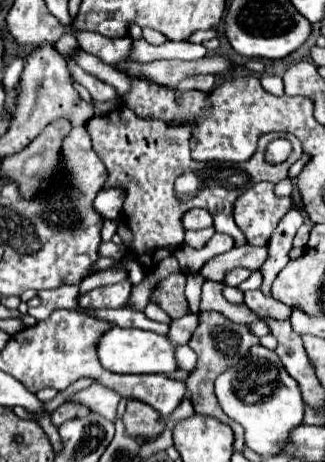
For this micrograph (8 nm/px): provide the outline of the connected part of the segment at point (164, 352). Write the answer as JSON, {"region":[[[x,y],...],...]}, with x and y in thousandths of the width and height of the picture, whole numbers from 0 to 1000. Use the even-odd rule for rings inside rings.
{"region":[[[569,680],[557,693],[526,697],[520,719],[508,727],[452,714],[348,706],[335,719],[323,719],[323,727],[298,745],[305,784],[317,797],[360,810],[526,810],[532,801],[545,801],[538,753],[575,745],[600,710],[606,710],[606,684],[594,680]]]}

